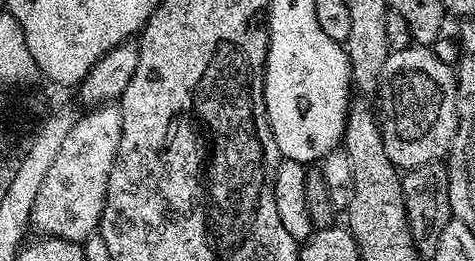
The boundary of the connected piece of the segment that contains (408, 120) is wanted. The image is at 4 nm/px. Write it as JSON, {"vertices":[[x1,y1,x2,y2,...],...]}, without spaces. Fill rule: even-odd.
{"vertices":[[431,47,392,51,379,76,377,120,385,143,385,155,396,169,416,169,430,161,443,161,451,152,451,140,459,126,455,69,446,65]]}

